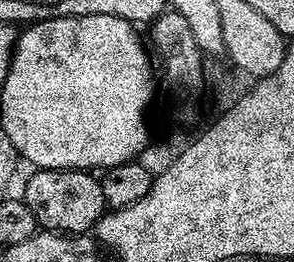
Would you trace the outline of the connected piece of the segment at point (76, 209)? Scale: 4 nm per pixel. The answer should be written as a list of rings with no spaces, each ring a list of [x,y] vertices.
[[[31,170],[26,179],[24,198],[39,228],[61,231],[75,237],[93,232],[107,210],[99,176],[89,171]]]

